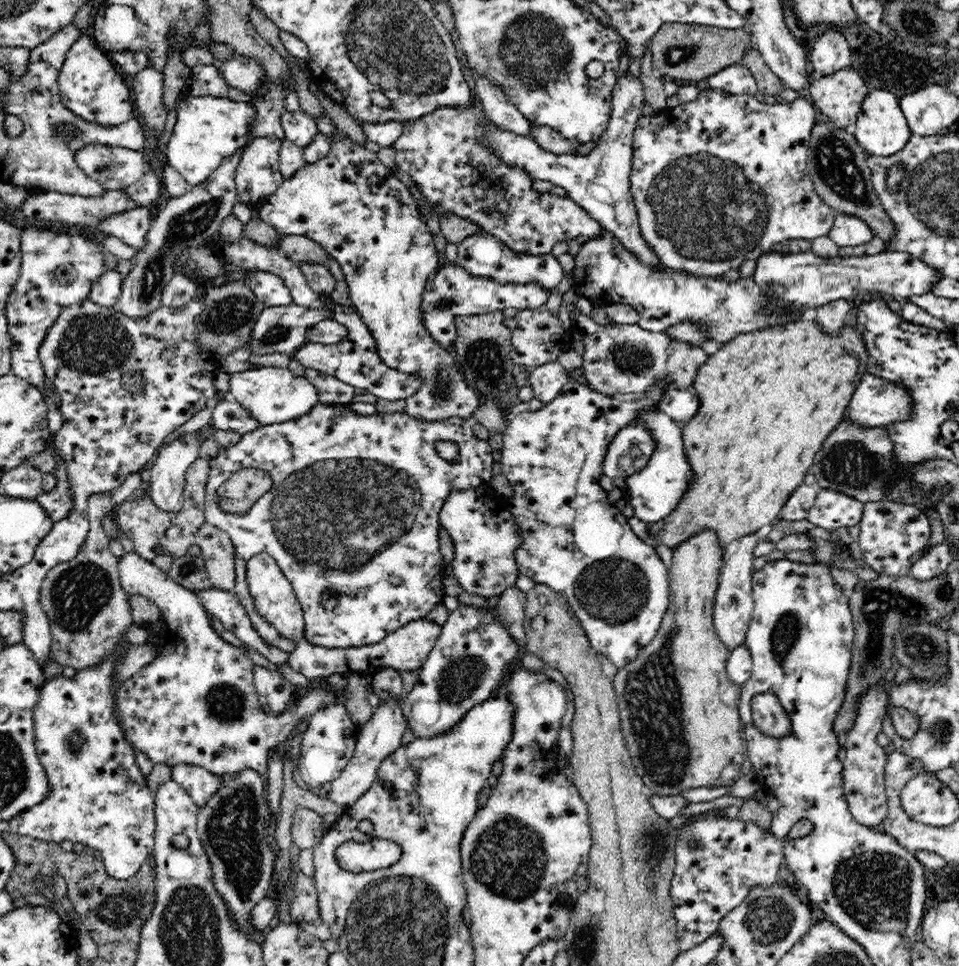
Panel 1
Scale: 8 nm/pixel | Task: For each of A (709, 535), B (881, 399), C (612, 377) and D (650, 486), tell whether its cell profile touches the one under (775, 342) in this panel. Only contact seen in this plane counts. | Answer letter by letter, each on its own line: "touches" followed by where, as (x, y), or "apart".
A: touches (698, 530)
B: touches (852, 394)
C: touches (696, 371)
D: touches (686, 487)

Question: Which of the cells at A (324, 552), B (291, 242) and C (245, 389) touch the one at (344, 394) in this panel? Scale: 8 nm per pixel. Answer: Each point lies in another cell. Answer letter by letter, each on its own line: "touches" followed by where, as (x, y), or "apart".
A: touches (332, 404)
B: apart
C: touches (313, 386)

